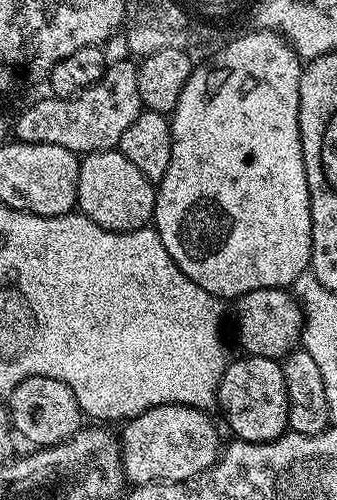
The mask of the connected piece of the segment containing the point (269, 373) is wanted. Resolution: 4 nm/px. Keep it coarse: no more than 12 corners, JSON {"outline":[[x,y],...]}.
{"outline":[[273,357],[226,366],[217,408],[240,441],[290,429],[290,391]]}

